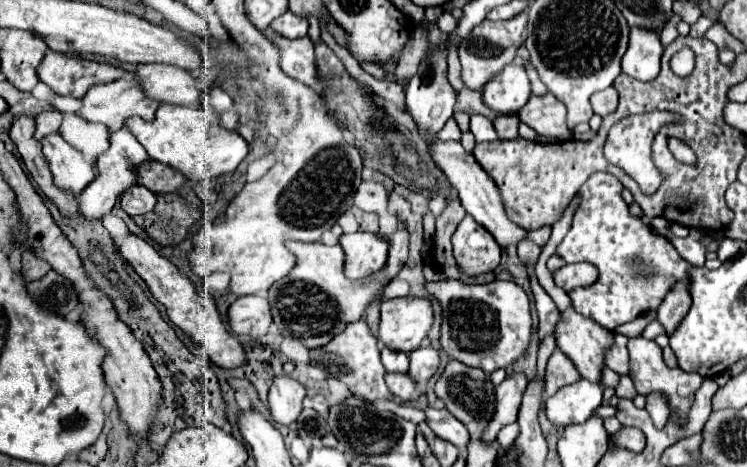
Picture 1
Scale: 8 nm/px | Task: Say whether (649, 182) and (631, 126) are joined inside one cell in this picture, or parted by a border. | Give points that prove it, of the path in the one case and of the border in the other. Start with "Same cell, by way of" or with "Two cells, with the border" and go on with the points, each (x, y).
Same cell, by way of (634, 154)

